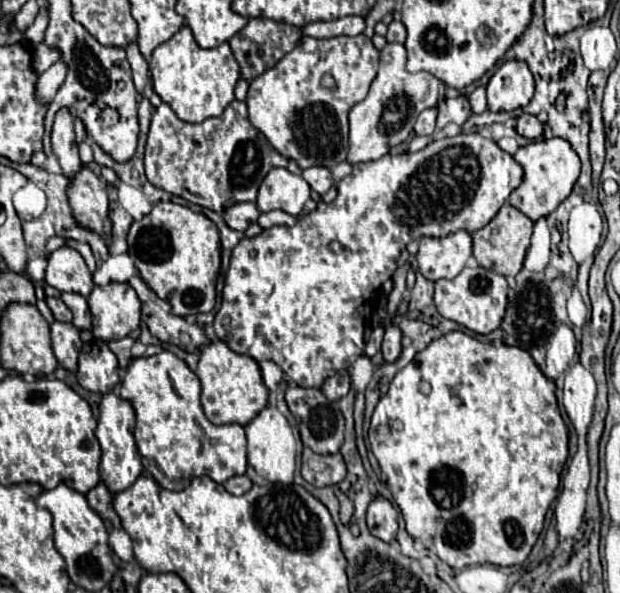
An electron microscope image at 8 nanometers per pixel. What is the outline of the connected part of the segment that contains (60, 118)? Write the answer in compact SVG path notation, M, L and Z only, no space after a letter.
M61 108L55 114L53 130L51 130L51 144L53 144L53 154L57 154L61 162L63 174L71 178L81 168L81 160L79 160L77 144L75 144L73 116L67 108Z

